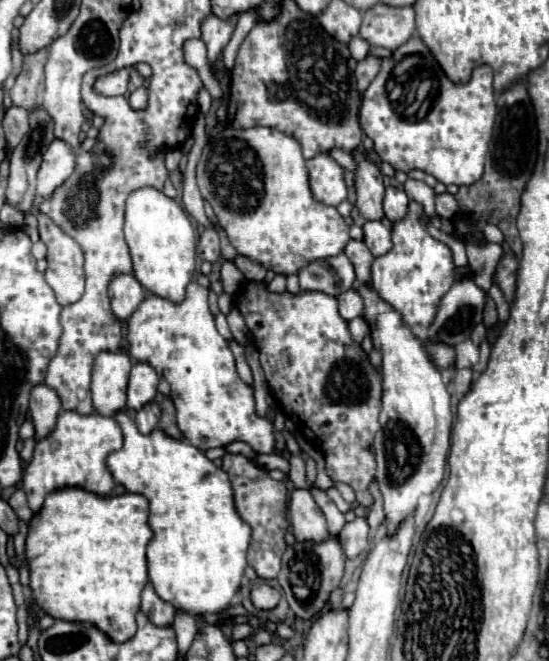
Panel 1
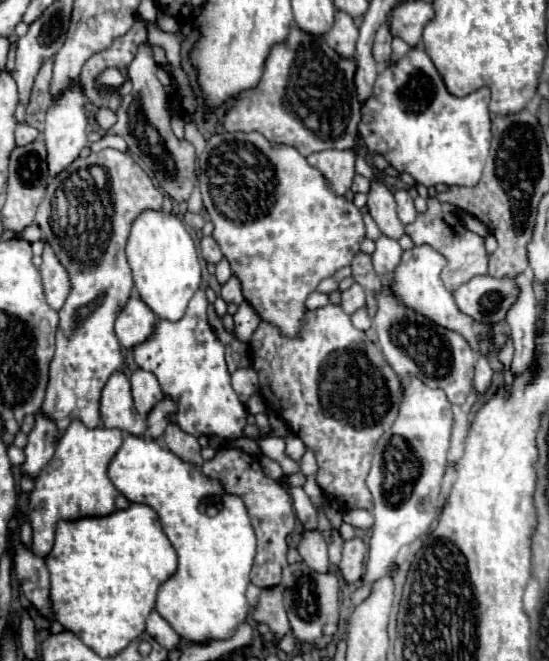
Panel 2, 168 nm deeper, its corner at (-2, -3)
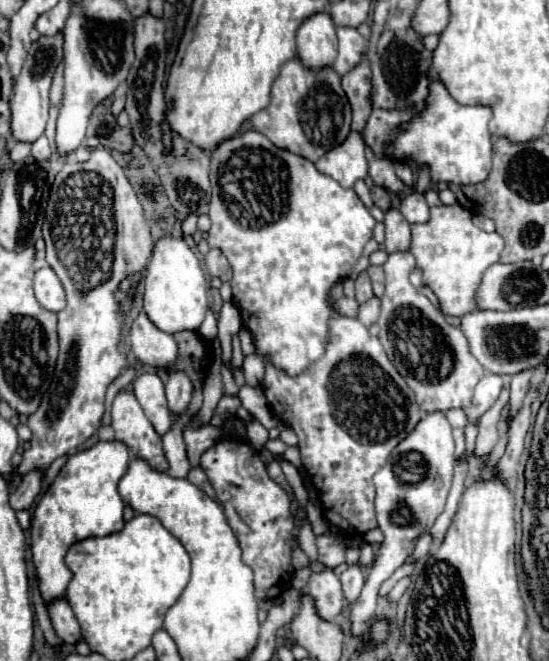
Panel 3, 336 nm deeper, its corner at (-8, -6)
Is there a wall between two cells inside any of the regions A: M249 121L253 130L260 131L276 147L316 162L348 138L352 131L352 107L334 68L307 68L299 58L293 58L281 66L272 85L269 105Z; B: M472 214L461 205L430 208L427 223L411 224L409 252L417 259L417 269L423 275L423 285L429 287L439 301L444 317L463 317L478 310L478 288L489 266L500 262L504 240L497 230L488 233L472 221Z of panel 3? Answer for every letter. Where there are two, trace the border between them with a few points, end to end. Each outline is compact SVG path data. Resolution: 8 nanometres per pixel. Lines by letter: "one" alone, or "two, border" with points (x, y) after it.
A: one
B: one

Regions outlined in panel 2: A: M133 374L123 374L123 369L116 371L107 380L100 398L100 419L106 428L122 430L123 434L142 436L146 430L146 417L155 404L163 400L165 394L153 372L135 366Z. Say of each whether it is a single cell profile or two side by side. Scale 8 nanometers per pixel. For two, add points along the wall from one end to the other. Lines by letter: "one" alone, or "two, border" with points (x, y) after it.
A: two, border (129, 374), (133, 405), (136, 411), (145, 419)

